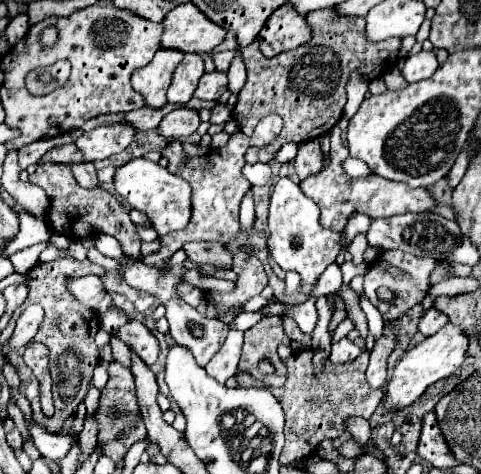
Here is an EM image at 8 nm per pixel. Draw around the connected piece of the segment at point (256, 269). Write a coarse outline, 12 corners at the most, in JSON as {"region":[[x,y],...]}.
{"region":[[248,249],[232,259],[238,273],[230,295],[208,297],[230,323],[250,297],[260,295],[268,279],[262,263]]}

